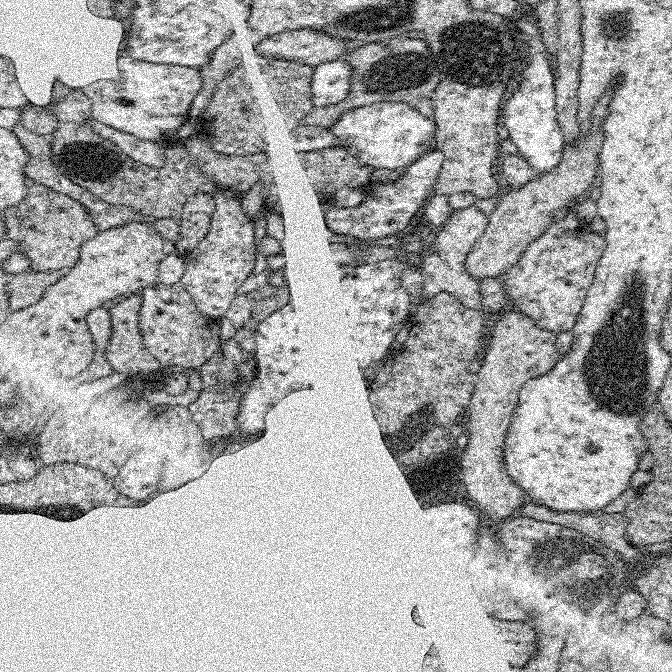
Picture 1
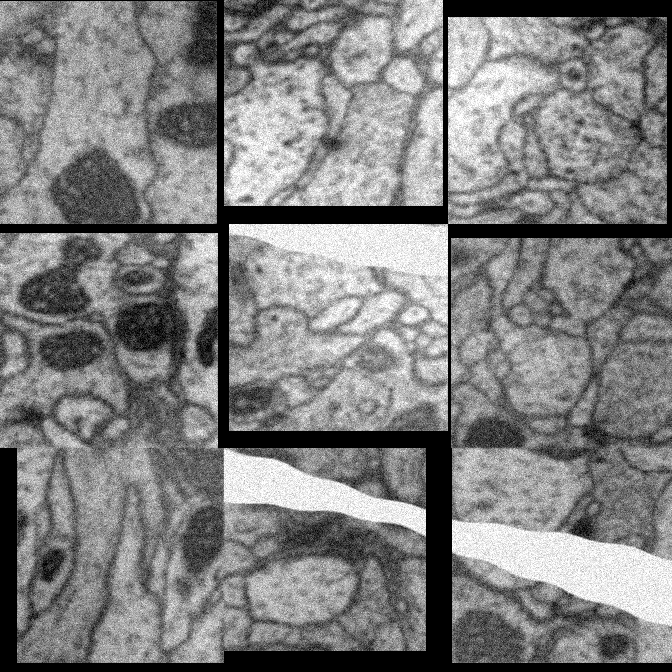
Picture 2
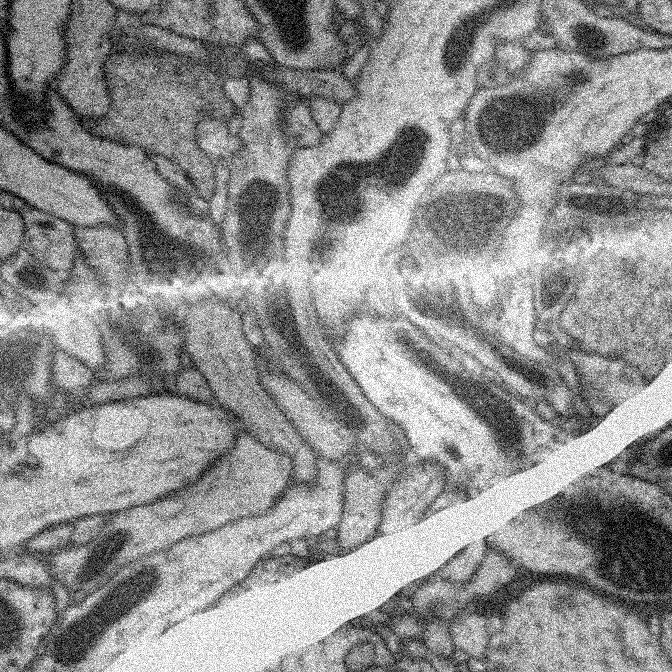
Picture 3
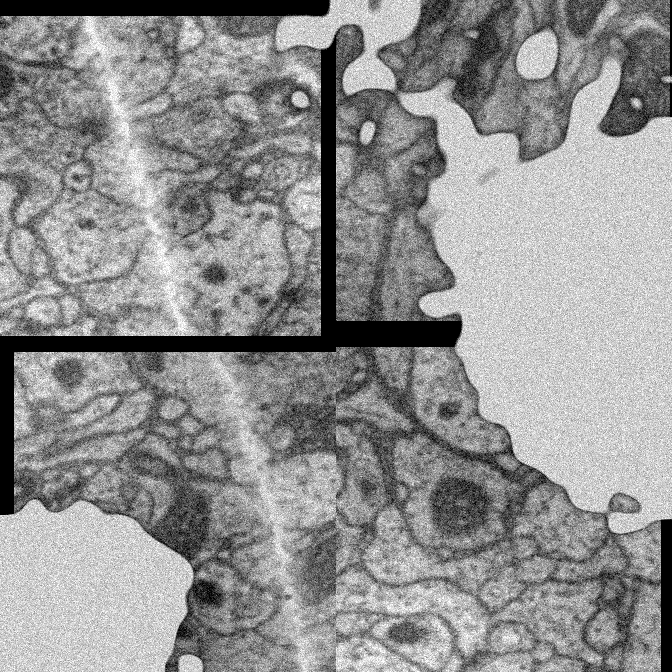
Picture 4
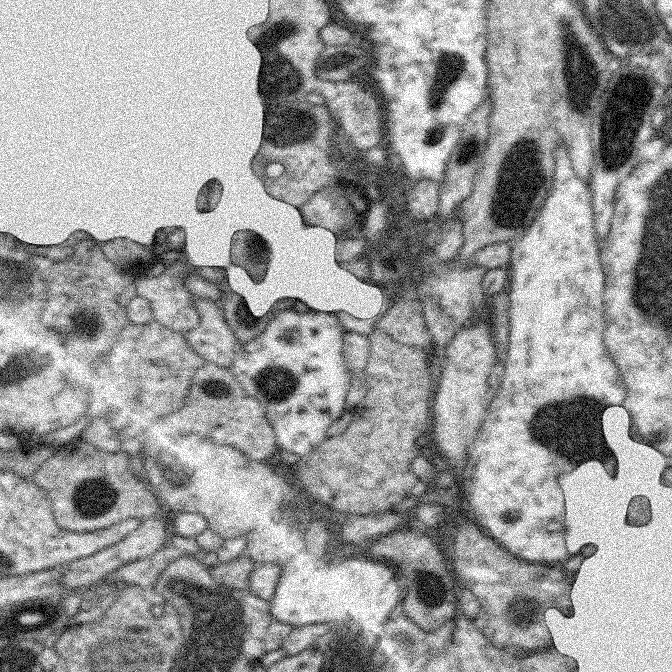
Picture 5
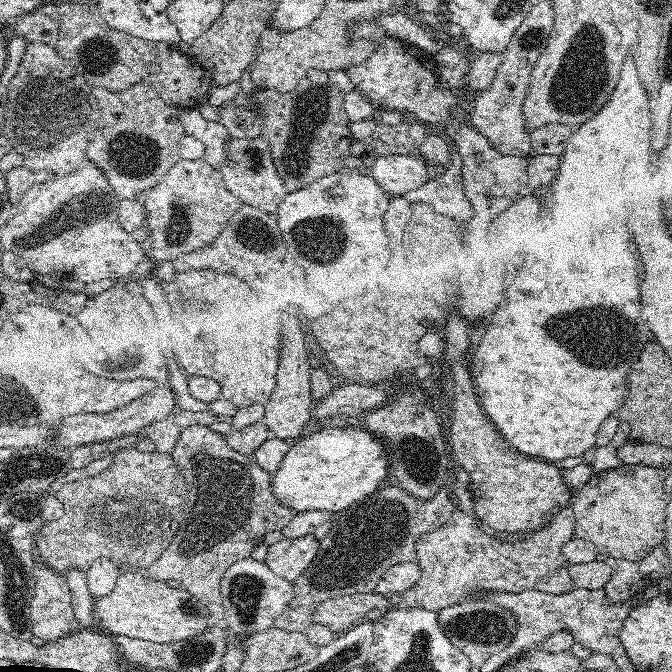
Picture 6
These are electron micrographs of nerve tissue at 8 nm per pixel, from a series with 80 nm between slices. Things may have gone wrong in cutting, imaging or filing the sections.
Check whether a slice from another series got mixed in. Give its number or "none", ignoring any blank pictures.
3

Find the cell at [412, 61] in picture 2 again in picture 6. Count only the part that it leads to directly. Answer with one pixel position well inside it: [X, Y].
[443, 194]

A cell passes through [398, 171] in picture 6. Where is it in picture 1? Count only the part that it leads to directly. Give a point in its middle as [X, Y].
[442, 269]

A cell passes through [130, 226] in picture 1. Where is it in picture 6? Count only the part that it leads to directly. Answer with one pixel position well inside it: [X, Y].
[68, 228]

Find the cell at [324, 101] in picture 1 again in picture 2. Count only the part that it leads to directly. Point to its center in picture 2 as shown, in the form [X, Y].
[16, 362]

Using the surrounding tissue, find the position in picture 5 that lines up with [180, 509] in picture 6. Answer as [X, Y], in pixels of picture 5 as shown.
[175, 644]

